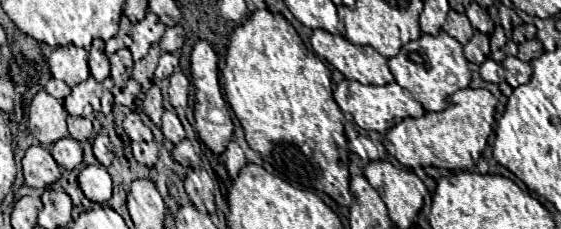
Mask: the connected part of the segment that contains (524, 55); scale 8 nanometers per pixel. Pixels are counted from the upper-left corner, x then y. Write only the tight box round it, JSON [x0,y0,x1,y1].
[518,39,544,61]

